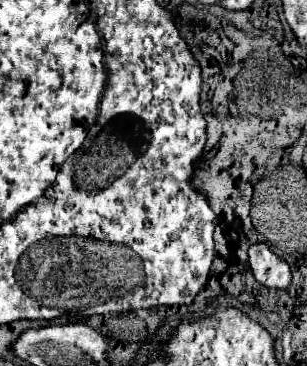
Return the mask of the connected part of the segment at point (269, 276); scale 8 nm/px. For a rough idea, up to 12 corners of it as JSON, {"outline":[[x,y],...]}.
{"outline":[[266,243],[248,249],[254,279],[270,289],[290,285],[290,267]]}

